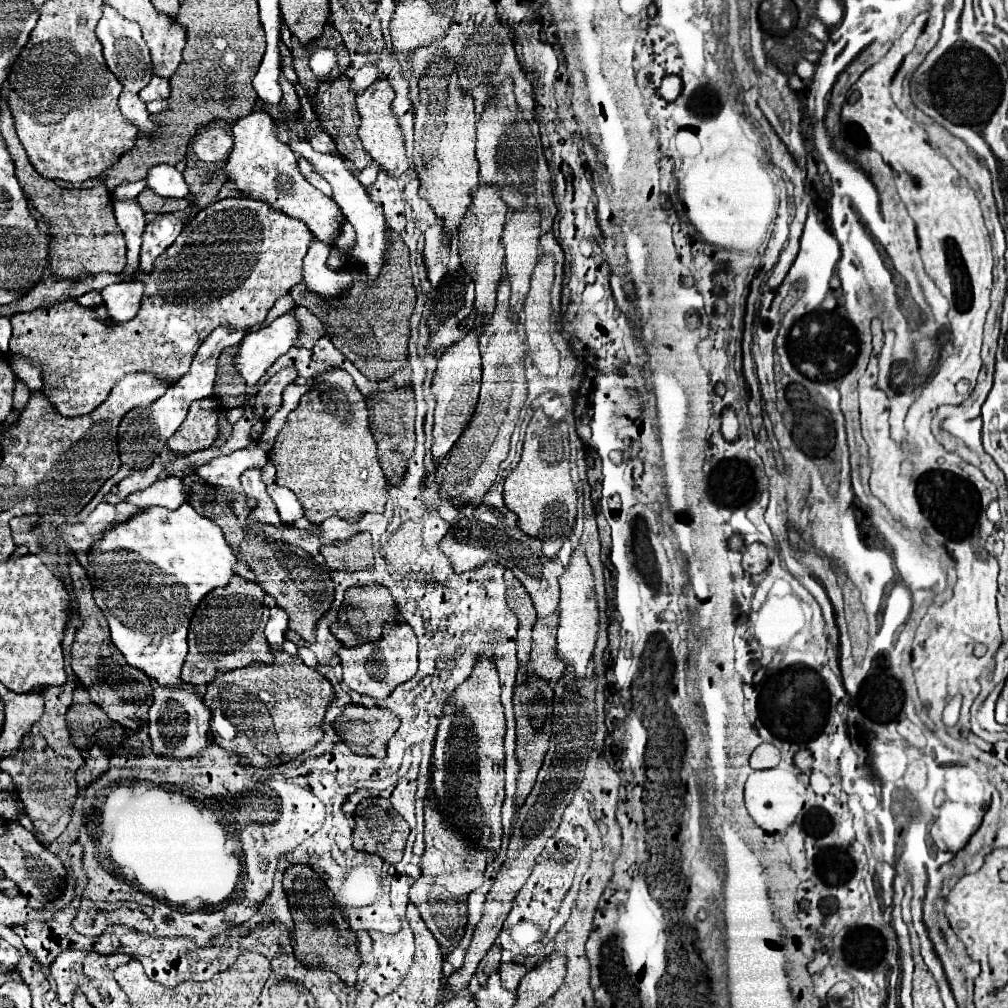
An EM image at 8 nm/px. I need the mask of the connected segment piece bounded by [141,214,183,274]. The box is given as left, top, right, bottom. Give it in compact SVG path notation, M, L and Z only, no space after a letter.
M157 214L147 222L141 244L141 270L151 274L155 260L175 242L183 230L183 220L175 214Z

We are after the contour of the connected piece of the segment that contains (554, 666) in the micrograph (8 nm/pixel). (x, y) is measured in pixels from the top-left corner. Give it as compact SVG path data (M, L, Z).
M547 616L537 620L533 626L533 648L531 648L531 668L537 676L543 676L551 686L557 684L563 676L563 662L555 656L555 632L559 616Z

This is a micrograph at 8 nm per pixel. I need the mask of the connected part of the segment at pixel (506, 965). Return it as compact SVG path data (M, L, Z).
M501 962L501 966L499 966L499 976L507 990L517 990L519 980L525 976L525 972L527 972L527 968L517 962Z

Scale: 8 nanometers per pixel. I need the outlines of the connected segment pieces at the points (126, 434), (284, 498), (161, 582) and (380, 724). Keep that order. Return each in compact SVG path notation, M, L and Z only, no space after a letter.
M223 326L215 328L207 336L205 344L199 348L199 352L193 360L191 372L187 372L183 378L179 378L175 384L171 384L167 394L157 398L147 408L133 408L131 412L125 414L125 418L119 424L118 450L121 462L135 462L133 470L137 470L137 472L143 472L149 468L149 464L167 448L167 440L175 434L177 428L185 420L191 402L211 396L215 374L217 374L217 358L221 354L221 350L227 346L237 346L243 336L245 336L245 330L229 330Z
M273 483L267 486L267 494L271 500L279 500L279 516L285 524L293 524L303 516L303 506L289 488Z
M185 502L177 510L147 506L129 520L105 530L101 540L97 540L87 552L85 570L93 586L93 598L109 622L113 644L127 662L163 686L181 686L181 666L187 654L187 628L191 614L207 592L227 584L227 578L231 578L231 566L233 552L225 542L221 528L213 520L197 514L195 508Z
M349 704L343 708L341 718L333 724L341 742L353 752L363 756L385 756L385 744L399 726L399 718L381 706L367 708Z

